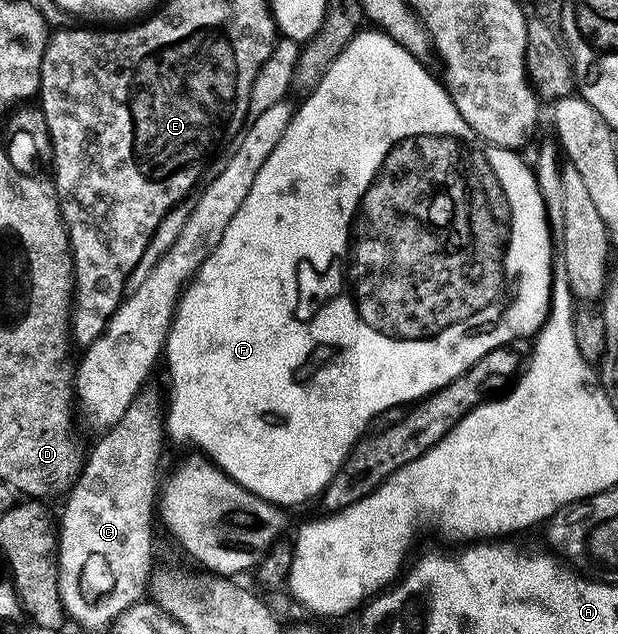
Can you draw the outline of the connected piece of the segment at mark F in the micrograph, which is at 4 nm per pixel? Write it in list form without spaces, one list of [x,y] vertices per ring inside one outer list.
[[[369,30],[373,32],[358,31],[353,40],[346,45],[345,49],[333,60],[316,89],[306,95],[300,102],[299,107],[293,113],[293,121],[287,126],[287,134],[279,138],[279,146],[271,150],[271,158],[263,162],[263,170],[255,174],[255,182],[251,182],[251,190],[247,190],[247,198],[243,198],[243,206],[235,210],[235,218],[223,230],[223,238],[219,238],[217,245],[213,247],[213,253],[209,255],[198,268],[193,279],[185,285],[181,299],[177,301],[176,311],[173,313],[173,321],[166,334],[163,351],[163,364],[169,367],[169,396],[167,392],[167,411],[163,416],[163,428],[173,440],[181,444],[194,444],[198,453],[204,454],[212,463],[216,464],[221,471],[225,472],[239,486],[243,486],[251,494],[263,498],[268,504],[286,506],[285,504],[301,504],[304,500],[318,497],[324,492],[326,486],[333,480],[333,476],[345,463],[346,456],[353,451],[358,440],[362,439],[365,427],[376,418],[380,412],[393,408],[396,404],[412,405],[420,402],[432,392],[437,392],[443,386],[447,386],[457,376],[462,376],[469,367],[483,354],[487,354],[496,348],[512,345],[516,336],[529,336],[540,332],[545,317],[549,314],[549,300],[553,289],[553,245],[555,239],[550,232],[548,215],[545,213],[543,195],[540,194],[536,184],[534,169],[521,157],[520,151],[512,148],[500,148],[497,144],[482,142],[477,131],[467,126],[465,119],[459,114],[459,110],[453,105],[453,99],[442,81],[437,80],[425,69],[422,61],[415,59],[399,42],[392,40],[384,30]]]

